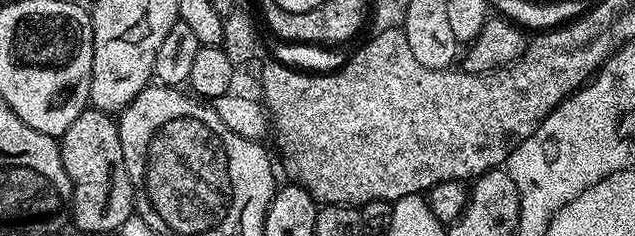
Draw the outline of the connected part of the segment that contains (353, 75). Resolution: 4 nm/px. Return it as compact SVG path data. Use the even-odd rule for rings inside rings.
M394 27L372 34L372 39L360 49L356 55L352 54L347 62L338 70L326 74L308 73L295 70L283 63L269 61L263 67L263 95L261 102L267 108L273 131L279 134L279 147L283 150L283 167L292 175L294 182L303 187L315 198L316 204L342 203L362 205L369 201L386 199L394 201L410 195L422 196L441 181L471 181L492 169L499 169L506 164L512 151L530 137L539 128L543 118L550 113L558 103L575 94L584 83L594 76L591 70L591 59L559 59L563 55L563 43L567 43L567 35L552 35L549 30L536 34L528 42L523 56L508 67L498 67L496 71L488 71L486 75L474 75L462 69L448 69L434 71L425 69L417 57L413 57L413 49L409 49L409 41L402 29Z

